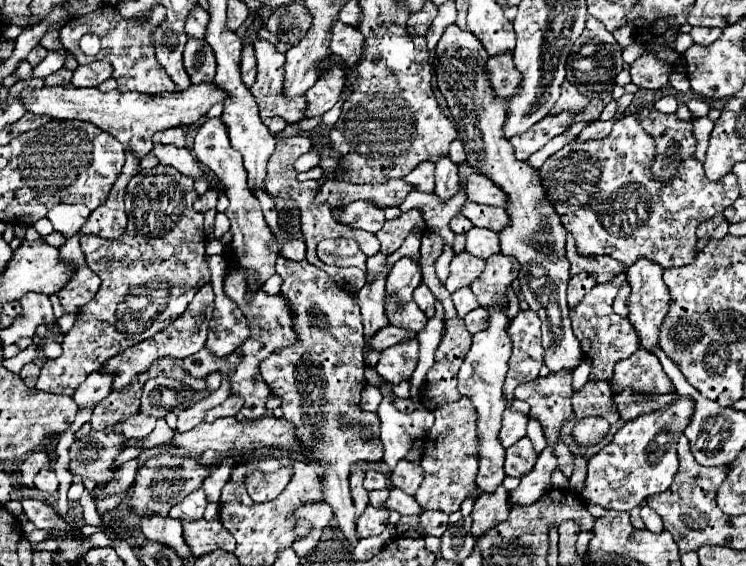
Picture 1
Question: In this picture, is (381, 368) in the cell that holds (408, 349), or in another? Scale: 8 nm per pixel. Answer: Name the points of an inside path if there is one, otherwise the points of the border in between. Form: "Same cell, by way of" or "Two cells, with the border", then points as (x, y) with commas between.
Same cell, by way of (395, 356), (397, 368)

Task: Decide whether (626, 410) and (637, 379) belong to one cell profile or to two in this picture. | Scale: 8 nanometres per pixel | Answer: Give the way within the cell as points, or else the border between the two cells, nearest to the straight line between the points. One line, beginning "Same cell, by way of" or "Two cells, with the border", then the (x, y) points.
Two cells, with the border (613, 399), (620, 392), (627, 389), (632, 391), (635, 397), (643, 398), (653, 398), (666, 395), (667, 393), (675, 393)

